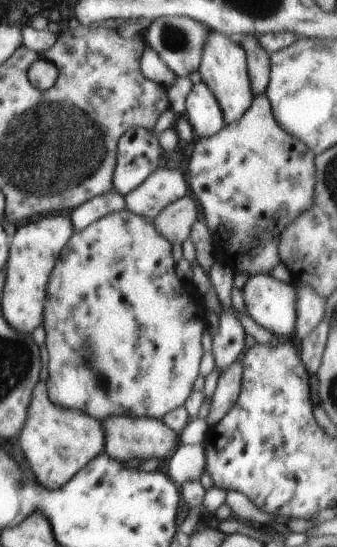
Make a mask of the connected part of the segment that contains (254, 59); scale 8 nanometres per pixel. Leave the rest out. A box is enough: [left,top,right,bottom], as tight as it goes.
[239,36,271,96]

